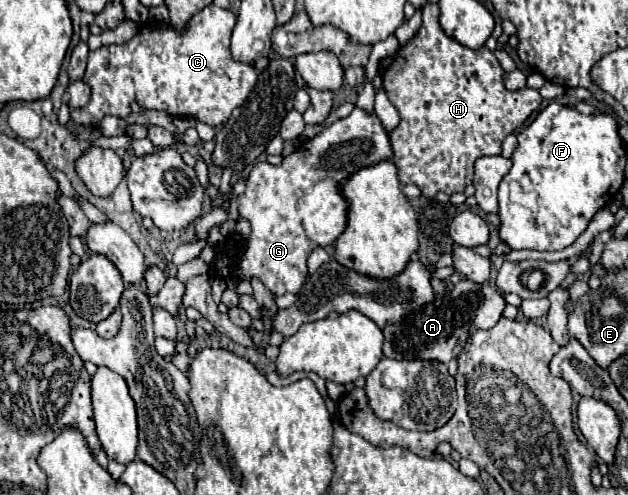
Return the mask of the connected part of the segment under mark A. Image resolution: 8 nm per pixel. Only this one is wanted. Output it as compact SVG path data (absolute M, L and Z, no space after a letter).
M462 278L458 284L452 286L448 296L436 296L434 302L422 306L418 312L406 316L400 322L388 322L382 328L382 352L386 358L396 360L438 360L446 364L452 358L458 358L466 340L476 330L492 328L500 320L504 306L506 302L496 288Z

